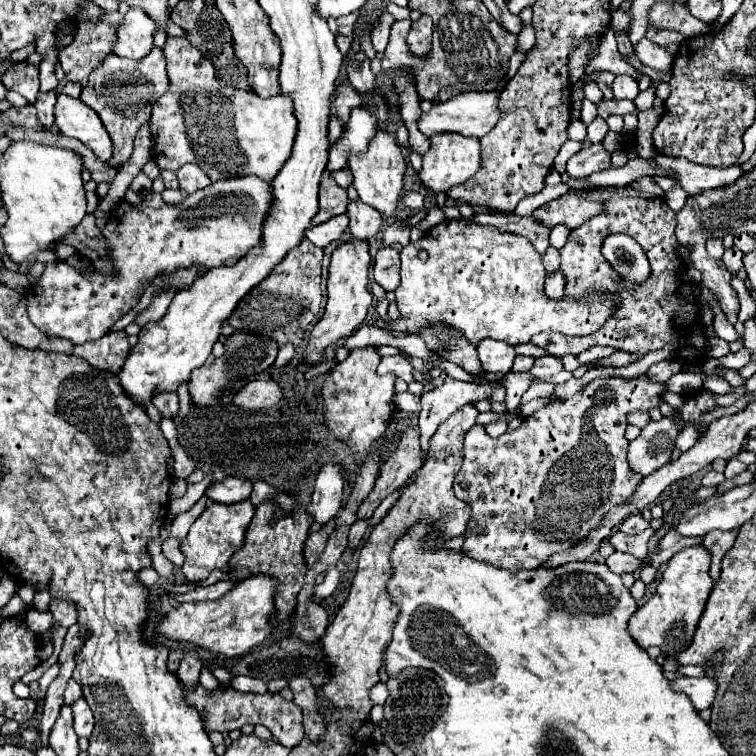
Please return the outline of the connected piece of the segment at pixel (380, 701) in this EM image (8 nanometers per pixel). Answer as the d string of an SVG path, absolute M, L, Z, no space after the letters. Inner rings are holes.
M383 682L377 683L370 691L370 699L375 705L383 705L386 702L388 695L387 686Z

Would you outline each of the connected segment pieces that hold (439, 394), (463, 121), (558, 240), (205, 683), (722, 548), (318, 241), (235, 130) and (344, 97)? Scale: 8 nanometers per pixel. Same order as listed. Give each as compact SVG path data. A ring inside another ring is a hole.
M444 377L444 383L426 391L422 395L422 411L420 411L420 443L422 443L422 459L428 449L428 439L434 435L436 427L448 419L454 411L458 411L464 403L476 403L480 399L488 401L504 401L506 391L500 383L468 383L458 381L454 377Z
M500 91L460 93L452 99L448 99L446 103L434 105L428 113L422 113L422 117L418 121L418 127L428 137L434 135L434 133L444 133L444 131L462 133L462 135L468 135L468 137L484 137L488 131L492 131L492 127L496 125L498 117L500 117L498 97L500 97Z
M556 225L554 229L552 229L552 233L550 233L550 243L552 243L552 247L556 247L556 249L560 249L564 243L566 243L566 237L568 237L568 227L566 225Z
M203 666L200 673L199 682L208 691L208 693L219 686L219 681L213 675L212 669L207 666Z
M710 531L710 533L704 537L704 541L702 541L704 547L710 549L710 553L712 553L710 575L712 575L714 579L718 579L718 575L720 575L722 557L724 557L724 553L734 545L736 533L738 533L738 531Z
M336 215L332 219L328 219L326 223L310 227L306 231L306 237L318 247L326 247L328 243L340 239L340 235L344 233L346 227L348 227L348 215Z
M168 37L164 45L164 57L168 63L170 87L152 107L150 131L154 137L154 159L160 169L178 171L184 163L196 163L212 179L232 179L242 175L258 175L260 179L272 183L276 173L284 167L292 155L292 145L296 139L298 119L294 115L294 103L288 95L276 95L262 99L254 91L230 89L230 85L220 83L214 65L194 47L186 37Z
M342 85L336 93L336 101L334 101L334 111L338 113L340 121L346 123L348 121L348 115L350 115L350 109L352 107L358 107L362 103L360 95L350 87L350 85Z

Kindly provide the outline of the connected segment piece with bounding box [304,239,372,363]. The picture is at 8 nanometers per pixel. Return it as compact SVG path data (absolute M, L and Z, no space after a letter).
M346 241L334 253L328 269L328 303L322 319L314 325L310 333L308 347L304 351L304 359L314 363L322 357L326 347L336 347L338 341L346 339L354 329L358 329L372 305L372 293L368 287L368 271L370 271L370 243L368 241Z

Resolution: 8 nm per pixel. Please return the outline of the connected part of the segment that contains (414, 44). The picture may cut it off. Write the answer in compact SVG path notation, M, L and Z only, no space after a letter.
M422 15L418 21L412 23L406 43L414 55L426 55L430 51L430 41L432 41L432 19Z

